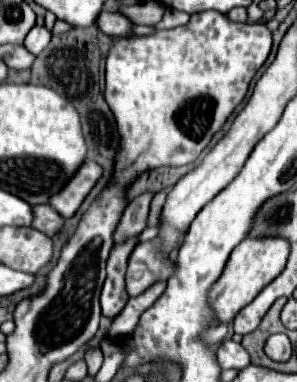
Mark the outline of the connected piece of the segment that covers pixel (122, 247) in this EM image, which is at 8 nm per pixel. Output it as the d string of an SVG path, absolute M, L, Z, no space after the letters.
M131 236L127 244L115 244L107 260L107 280L101 290L101 314L111 320L125 308L129 300L125 290L125 268L135 244L139 244L137 236Z

